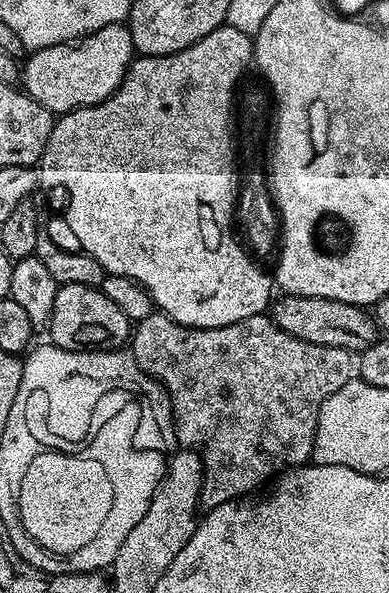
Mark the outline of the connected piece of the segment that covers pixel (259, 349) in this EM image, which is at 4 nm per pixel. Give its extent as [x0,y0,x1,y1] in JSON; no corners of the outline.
[131,311,355,510]

